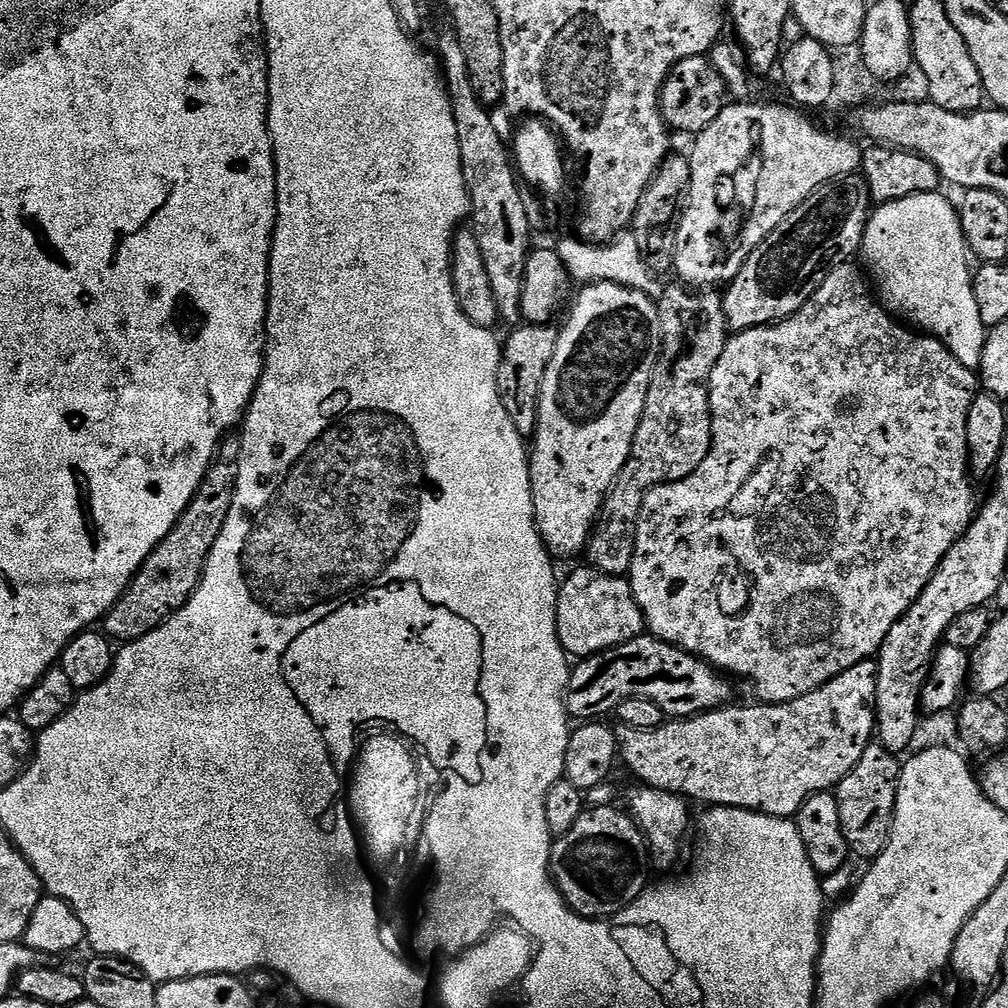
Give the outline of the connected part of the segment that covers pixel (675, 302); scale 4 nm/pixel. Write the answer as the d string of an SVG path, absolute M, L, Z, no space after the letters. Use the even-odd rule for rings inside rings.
M684 286L665 287L658 301L660 309L660 350L652 371L652 381L646 394L642 418L634 434L634 442L626 466L612 483L608 497L596 517L596 527L588 539L587 563L607 576L627 577L634 558L636 519L646 493L660 484L678 484L692 476L708 458L714 443L714 421L708 405L708 379L715 372L718 358L724 355L724 343L730 339L730 329L724 318L724 301L716 290L689 290Z

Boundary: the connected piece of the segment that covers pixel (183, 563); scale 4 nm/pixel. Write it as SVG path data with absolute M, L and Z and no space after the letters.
M217 459L198 486L192 501L176 525L140 567L115 606L104 615L102 631L113 642L137 640L150 634L159 624L171 618L192 596L204 575L204 563L234 502L236 493L236 460Z

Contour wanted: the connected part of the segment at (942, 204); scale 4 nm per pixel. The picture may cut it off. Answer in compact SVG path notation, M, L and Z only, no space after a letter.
M927 192L879 205L869 215L868 222L864 225L864 241L860 244L859 255L864 256L863 267L866 272L868 267L868 272L872 275L871 287L878 297L879 307L883 308L885 313L909 325L917 324L912 326L931 339L940 341L942 347L948 351L948 355L965 370L979 369L989 329L984 327L982 318L978 314L978 302L974 302L973 269L968 268L970 253L968 244L964 241L960 213L953 201L951 204L940 192Z

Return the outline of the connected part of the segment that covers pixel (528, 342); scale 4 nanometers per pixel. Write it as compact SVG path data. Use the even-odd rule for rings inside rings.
M521 323L513 327L508 341L503 341L500 349L500 365L496 375L498 398L502 406L506 406L506 414L510 414L510 422L518 430L518 434L528 438L536 431L540 386L546 372L546 366L554 354L554 346L558 335L555 327L547 324Z

